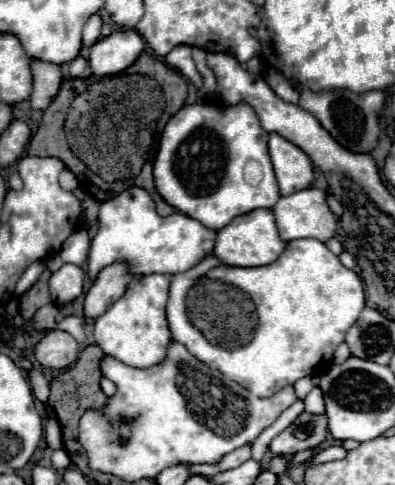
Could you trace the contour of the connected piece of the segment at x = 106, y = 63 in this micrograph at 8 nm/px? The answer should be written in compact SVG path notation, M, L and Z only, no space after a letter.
M134 29L114 31L108 37L98 39L90 49L90 67L98 77L116 75L128 69L144 51L144 41Z

